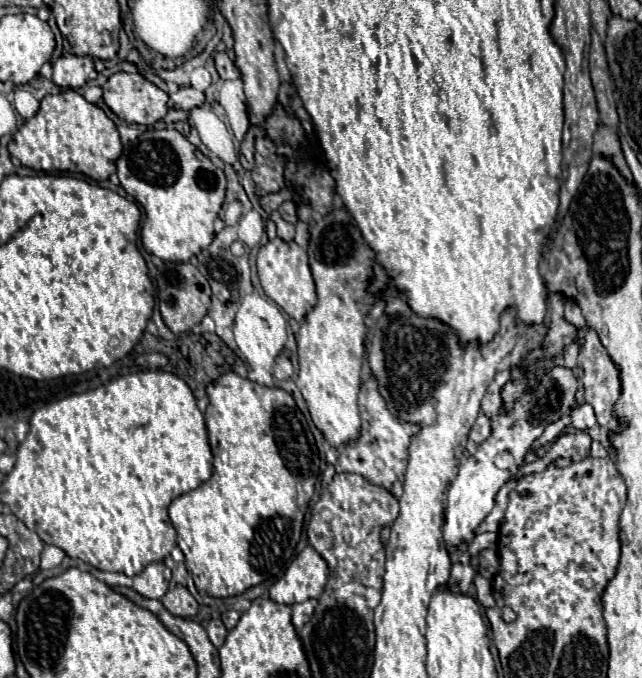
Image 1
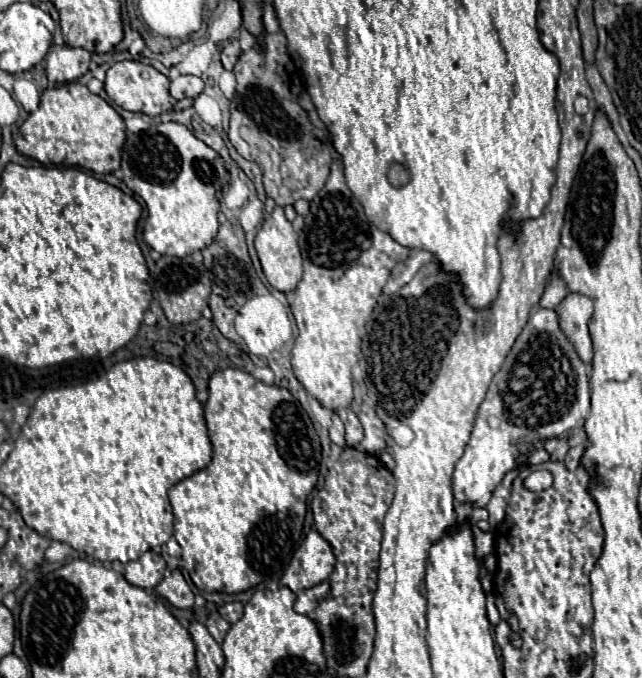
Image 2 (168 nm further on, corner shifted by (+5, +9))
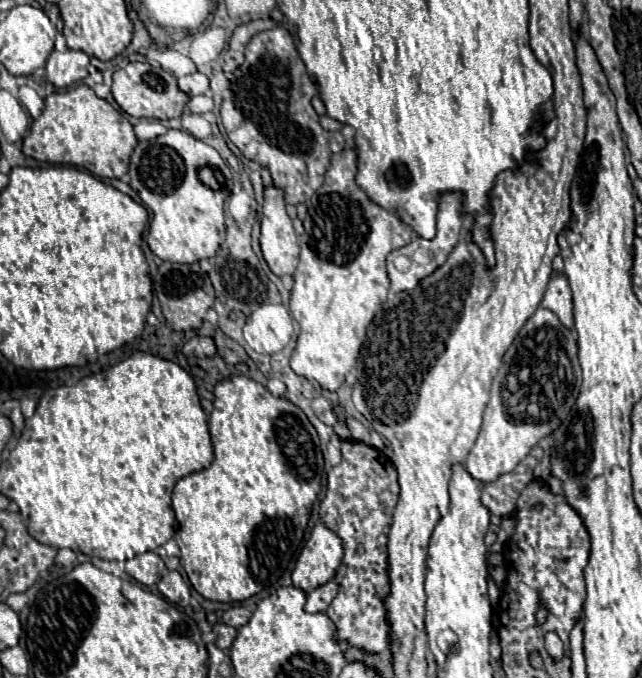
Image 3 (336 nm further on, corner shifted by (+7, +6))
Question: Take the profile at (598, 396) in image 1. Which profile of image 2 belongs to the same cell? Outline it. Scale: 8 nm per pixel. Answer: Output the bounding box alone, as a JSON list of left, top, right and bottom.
[557,294,593,364]

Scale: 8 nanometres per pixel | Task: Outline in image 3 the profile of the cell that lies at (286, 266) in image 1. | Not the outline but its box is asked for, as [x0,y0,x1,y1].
[261,185,299,275]

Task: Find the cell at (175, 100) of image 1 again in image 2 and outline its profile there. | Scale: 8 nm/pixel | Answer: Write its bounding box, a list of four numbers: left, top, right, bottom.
[171,76,203,100]

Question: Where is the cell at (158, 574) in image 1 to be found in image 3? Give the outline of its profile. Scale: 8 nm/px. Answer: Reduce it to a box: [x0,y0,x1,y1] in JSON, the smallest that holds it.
[125,551,165,585]

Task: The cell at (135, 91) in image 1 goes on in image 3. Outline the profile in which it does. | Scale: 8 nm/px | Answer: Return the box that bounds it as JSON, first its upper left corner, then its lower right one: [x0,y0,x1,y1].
[113,63,189,121]

